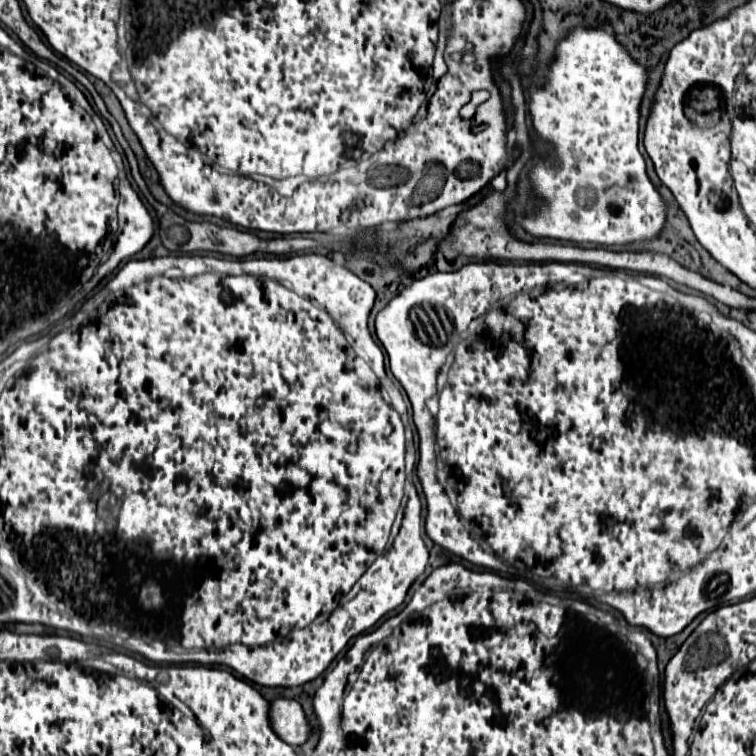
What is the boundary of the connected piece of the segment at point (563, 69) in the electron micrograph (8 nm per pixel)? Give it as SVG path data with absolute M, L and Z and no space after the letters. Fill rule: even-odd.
M575 28L575 30L569 32L569 36L563 42L559 42L559 46L557 46L557 58L555 58L555 62L549 68L547 86L545 88L531 88L531 116L533 116L533 126L539 132L541 138L545 138L545 140L549 140L549 142L555 144L555 148L557 148L557 164L553 166L551 162L541 160L531 170L533 190L535 190L535 194L539 194L543 198L543 206L533 216L517 218L517 224L521 228L525 228L527 232L531 232L533 236L539 236L539 238L567 240L567 242L577 242L577 244L591 242L591 244L599 244L599 246L627 244L627 242L635 242L635 240L651 240L651 238L659 236L659 232L665 226L665 204L663 204L659 192L655 190L655 186L651 184L651 180L647 178L645 160L643 160L643 156L641 156L641 152L637 148L637 142L639 142L639 138L637 138L639 136L639 104L641 104L641 98L643 98L645 86L647 86L647 70L645 70L645 66L637 64L627 54L627 50L621 44L617 44L617 40L615 40L613 34L609 34L609 32L601 30L601 28Z

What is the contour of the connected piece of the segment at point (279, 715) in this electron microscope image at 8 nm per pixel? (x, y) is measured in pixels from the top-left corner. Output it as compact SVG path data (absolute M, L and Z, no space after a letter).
M277 698L271 702L271 720L273 730L281 740L285 740L291 746L301 746L311 736L311 724L297 700Z

